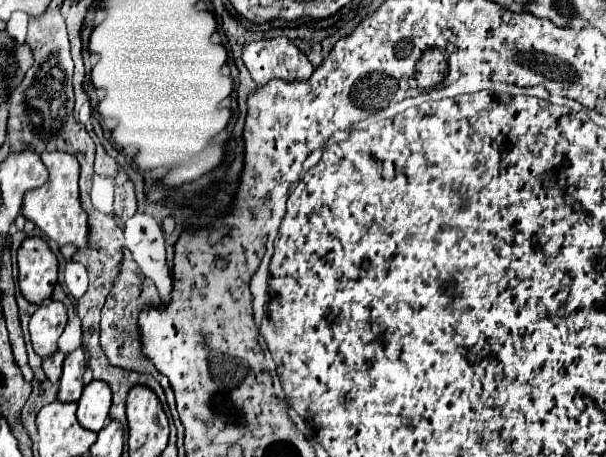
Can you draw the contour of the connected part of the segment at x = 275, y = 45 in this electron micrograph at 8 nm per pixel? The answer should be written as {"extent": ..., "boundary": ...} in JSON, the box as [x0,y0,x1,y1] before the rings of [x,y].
{"extent":[242,37,314,85],"boundary":[[[288,37],[250,41],[242,47],[242,61],[258,85],[268,79],[308,81],[314,67]]]}

